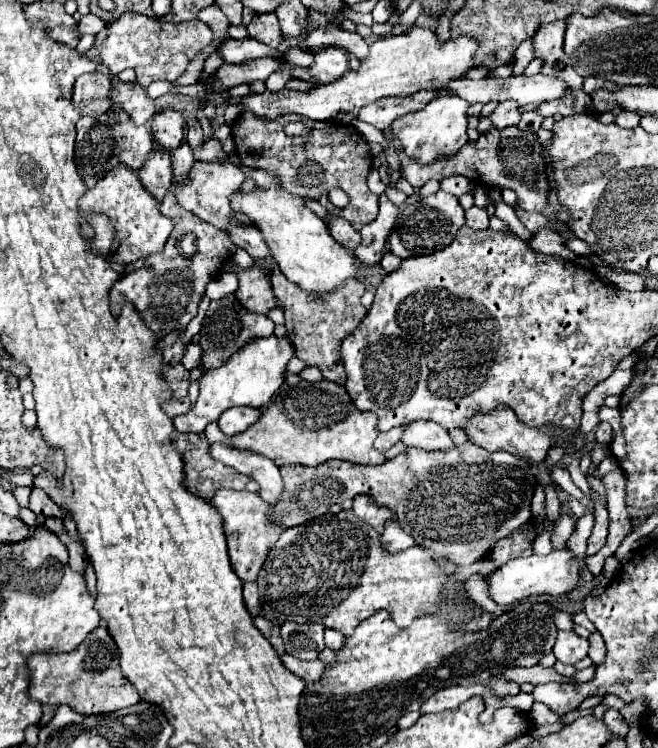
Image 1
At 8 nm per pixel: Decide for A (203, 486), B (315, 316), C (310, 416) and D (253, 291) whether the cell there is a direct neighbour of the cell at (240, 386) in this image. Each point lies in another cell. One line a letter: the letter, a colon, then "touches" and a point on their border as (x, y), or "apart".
A: touches (188, 432)
B: touches (291, 344)
C: touches (269, 400)
D: apart

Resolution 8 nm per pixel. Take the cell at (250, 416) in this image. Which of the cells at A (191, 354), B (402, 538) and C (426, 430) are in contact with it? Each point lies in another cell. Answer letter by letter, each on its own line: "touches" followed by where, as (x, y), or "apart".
A: apart
B: apart
C: apart

